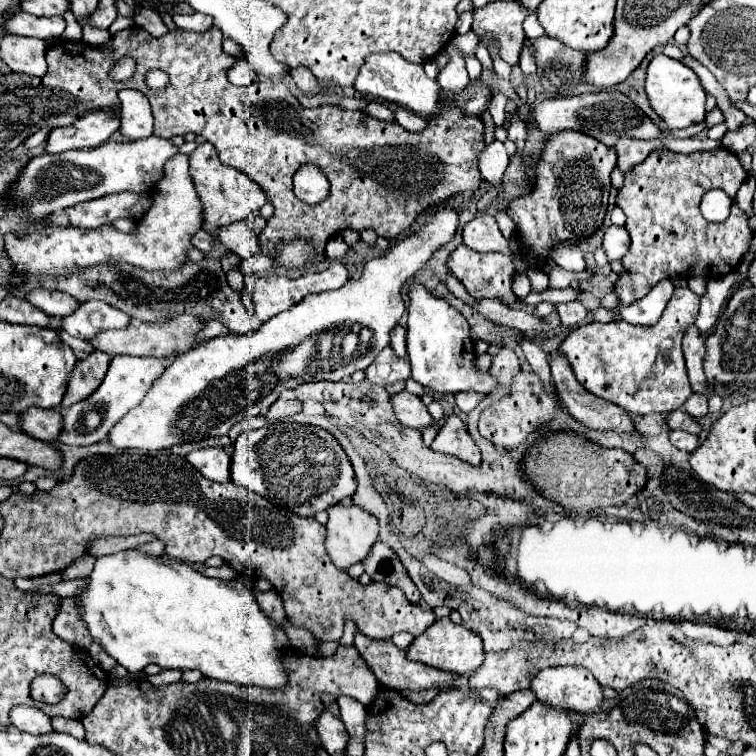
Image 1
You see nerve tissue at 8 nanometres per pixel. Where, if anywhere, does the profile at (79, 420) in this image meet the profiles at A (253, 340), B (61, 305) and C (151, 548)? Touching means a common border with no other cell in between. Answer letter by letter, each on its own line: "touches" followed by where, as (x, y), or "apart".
A: touches (140, 400)
B: apart
C: apart

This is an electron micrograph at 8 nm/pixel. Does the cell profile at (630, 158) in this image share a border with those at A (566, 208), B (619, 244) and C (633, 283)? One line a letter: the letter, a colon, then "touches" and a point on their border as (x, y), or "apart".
A: touches (616, 157)
B: apart
C: touches (643, 159)

